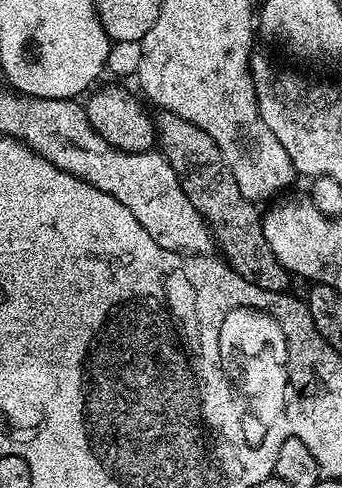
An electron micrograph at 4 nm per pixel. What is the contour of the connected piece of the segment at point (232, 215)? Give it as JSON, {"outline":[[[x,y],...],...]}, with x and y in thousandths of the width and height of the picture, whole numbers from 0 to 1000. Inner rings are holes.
{"outline":[[[471,227],[465,236],[468,240],[459,236],[450,246],[465,309],[477,311],[497,340],[509,340],[509,357],[520,357],[520,373],[532,389],[544,389],[544,406],[567,414],[567,430],[579,430],[588,447],[608,457],[608,469],[620,473],[620,490],[637,516],[643,508],[640,523],[693,566],[731,578],[737,588],[775,590],[784,598],[830,598],[842,574],[848,576],[848,561],[819,543],[813,529],[801,529],[801,512],[789,512],[789,496],[778,496],[763,428],[749,428],[757,424],[716,406],[708,389],[696,389],[696,373],[684,373],[684,357],[673,357],[673,340],[661,340],[649,324],[649,307],[637,307],[626,283],[614,283],[602,266],[544,250],[544,242],[520,234]]]}

